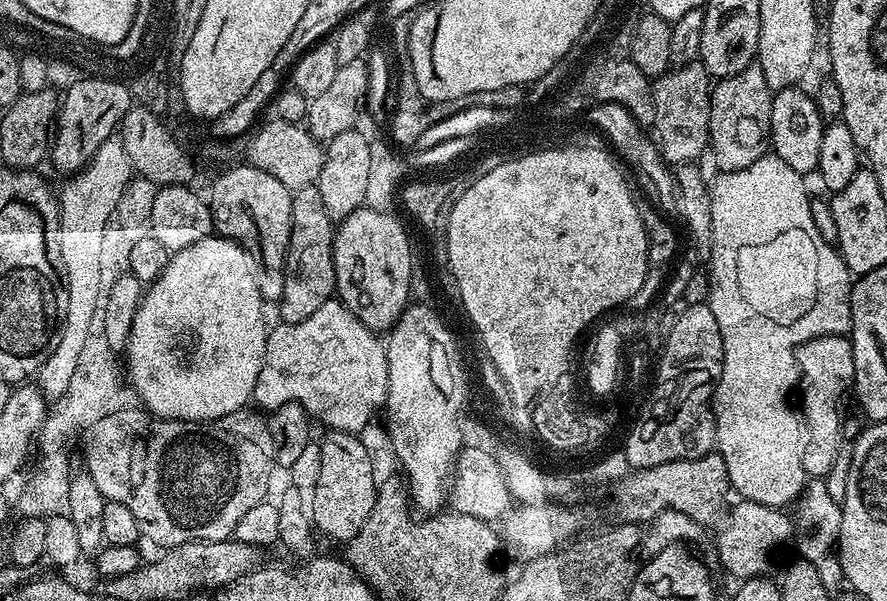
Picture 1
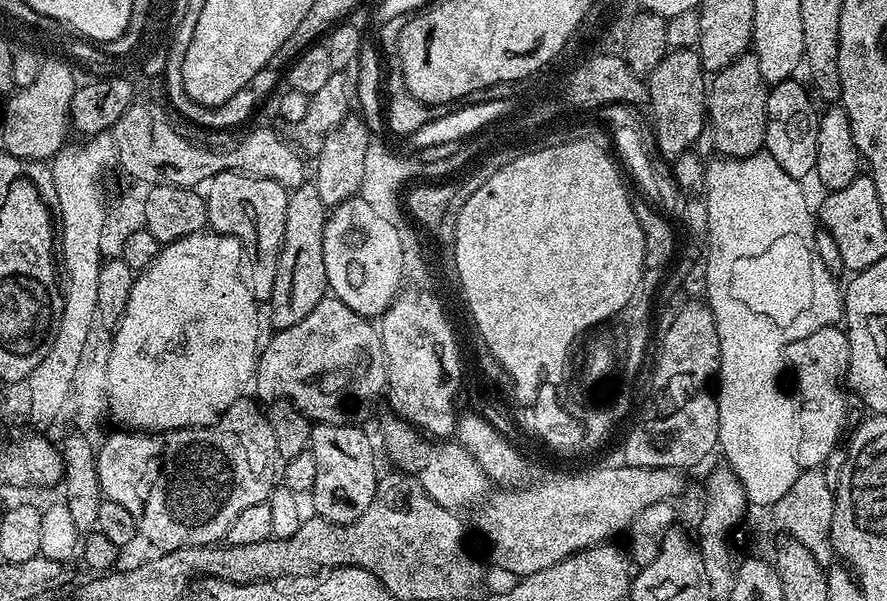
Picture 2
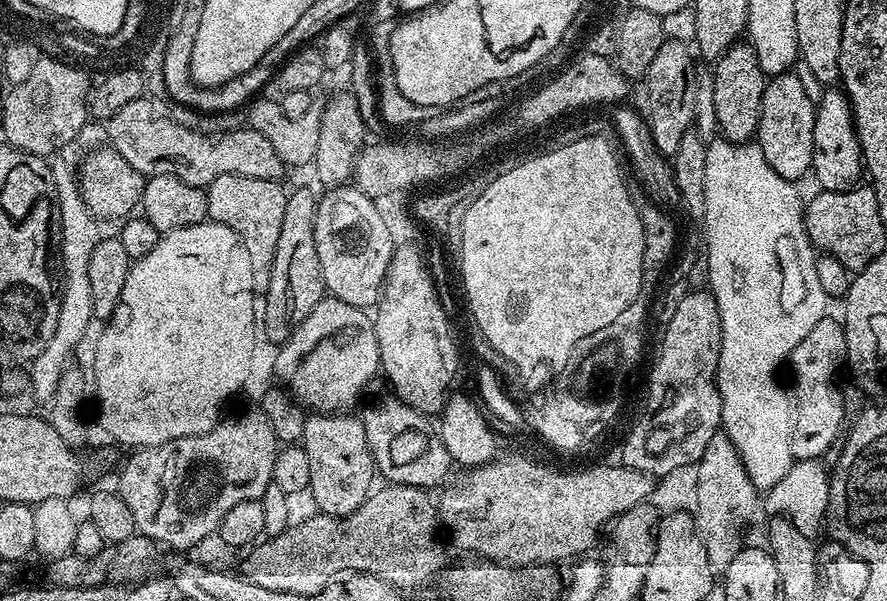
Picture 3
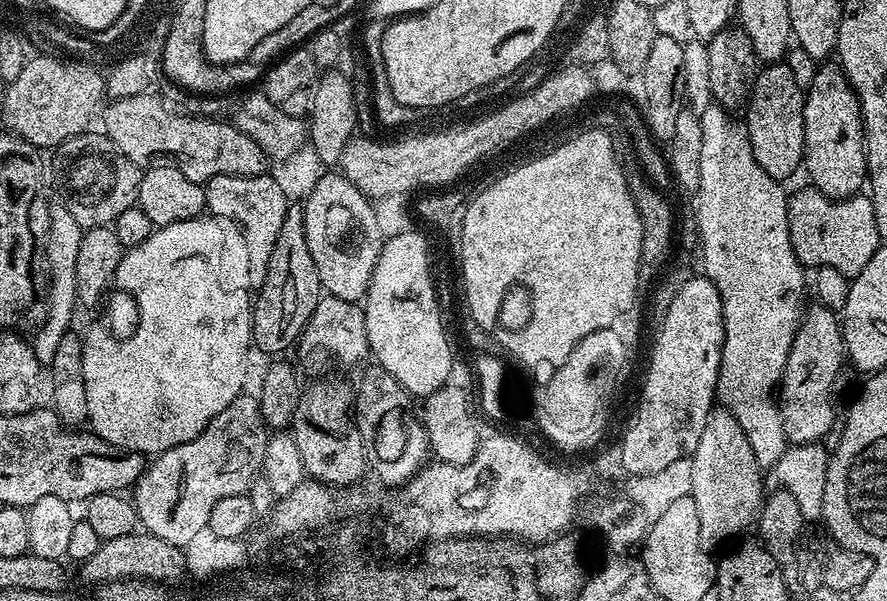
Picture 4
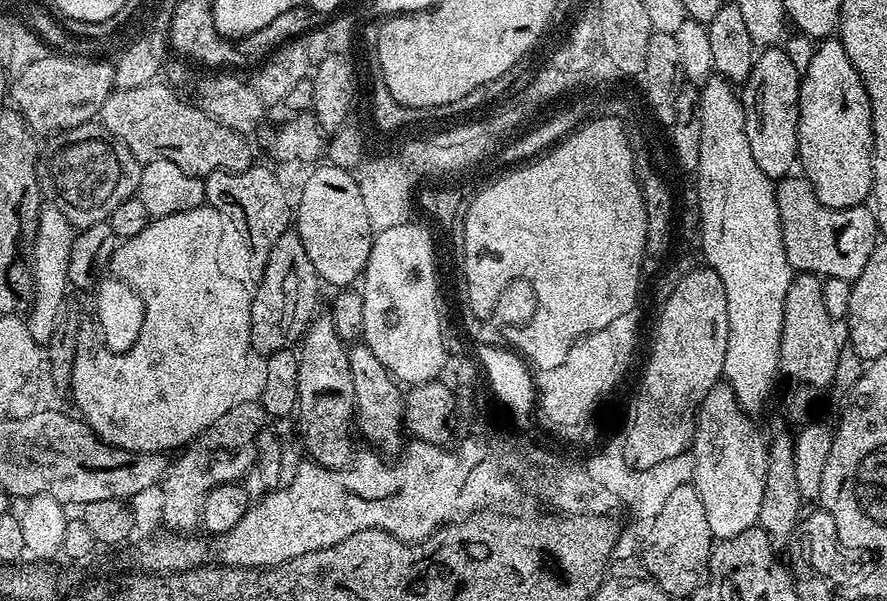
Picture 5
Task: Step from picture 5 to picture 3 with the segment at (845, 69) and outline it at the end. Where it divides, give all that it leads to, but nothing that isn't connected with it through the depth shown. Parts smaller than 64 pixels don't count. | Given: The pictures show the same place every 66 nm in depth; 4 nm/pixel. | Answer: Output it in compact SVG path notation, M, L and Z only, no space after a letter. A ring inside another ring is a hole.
M828 90L824 97L815 101L814 150L812 151L812 172L819 187L826 192L844 192L857 187L856 180L862 176L862 153L856 137L856 123L852 117L852 106L843 91Z

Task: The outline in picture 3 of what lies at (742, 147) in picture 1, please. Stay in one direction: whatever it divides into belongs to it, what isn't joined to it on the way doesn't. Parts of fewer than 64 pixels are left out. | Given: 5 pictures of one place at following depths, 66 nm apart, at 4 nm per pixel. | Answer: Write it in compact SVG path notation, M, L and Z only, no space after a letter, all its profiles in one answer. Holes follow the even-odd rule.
M747 42L731 44L714 61L714 67L710 73L713 78L714 109L717 115L719 135L723 139L729 140L731 144L751 141L756 135L760 103L766 83L762 66L758 66L758 54L754 50L754 46Z

